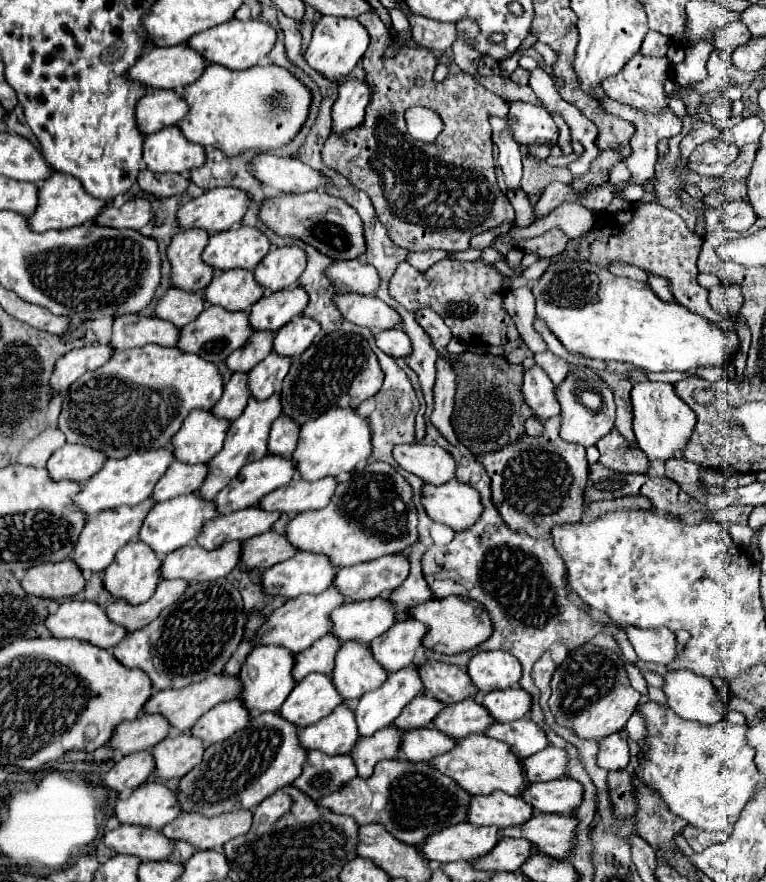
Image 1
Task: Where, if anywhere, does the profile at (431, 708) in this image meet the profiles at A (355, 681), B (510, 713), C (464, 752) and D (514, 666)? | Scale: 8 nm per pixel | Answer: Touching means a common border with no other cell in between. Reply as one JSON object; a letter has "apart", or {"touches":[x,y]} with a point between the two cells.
{"A":"apart","B":"apart","C":"apart","D":"apart"}

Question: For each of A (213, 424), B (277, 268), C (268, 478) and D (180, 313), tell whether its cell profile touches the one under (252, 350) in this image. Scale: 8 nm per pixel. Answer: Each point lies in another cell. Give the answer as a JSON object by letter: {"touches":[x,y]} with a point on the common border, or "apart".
{"A":"apart","B":"apart","C":"apart","D":"apart"}

